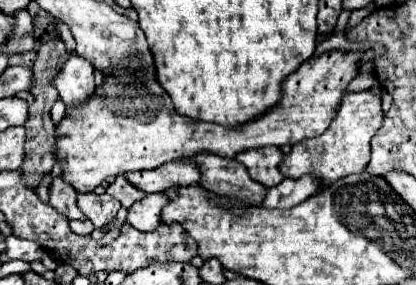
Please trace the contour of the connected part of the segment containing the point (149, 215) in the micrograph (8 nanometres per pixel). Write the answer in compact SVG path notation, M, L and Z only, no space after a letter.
M151 193L143 201L137 201L131 205L127 213L127 223L143 233L155 231L159 225L159 213L163 205L167 203L167 197L163 193Z

